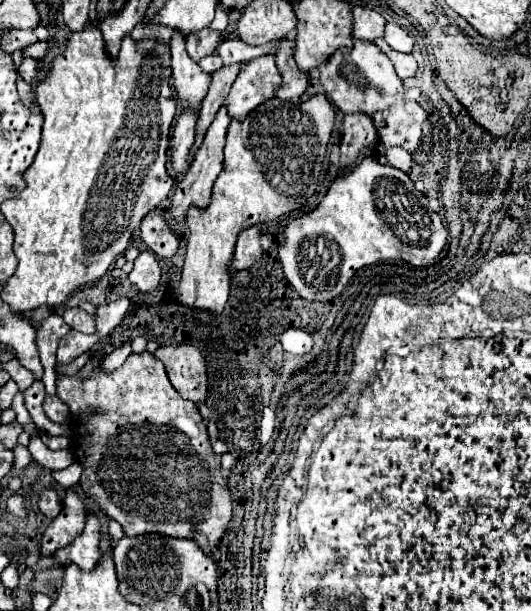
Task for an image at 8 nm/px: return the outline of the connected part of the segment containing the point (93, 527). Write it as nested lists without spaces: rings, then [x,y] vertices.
[[[88,511],[84,531],[70,545],[66,545],[54,553],[60,567],[66,569],[68,565],[78,565],[82,571],[94,571],[102,557],[100,533],[102,533],[100,519],[96,517],[96,513]]]

